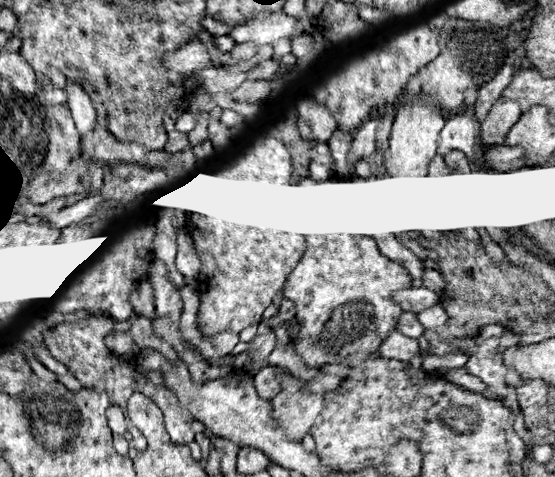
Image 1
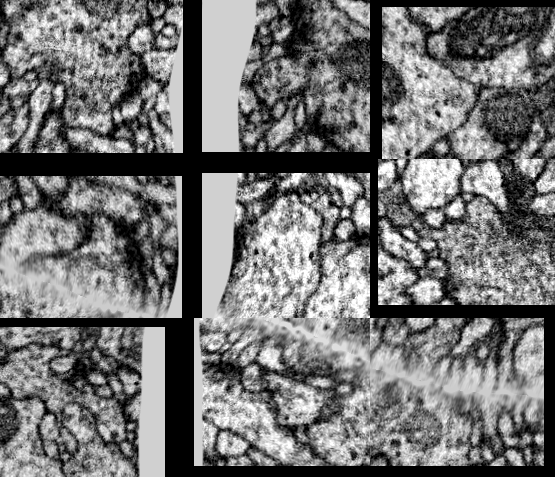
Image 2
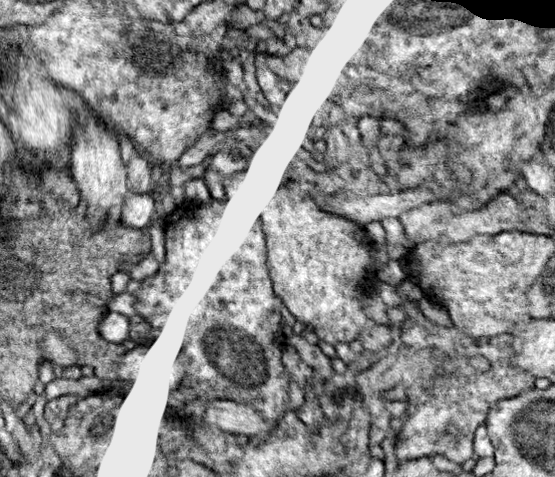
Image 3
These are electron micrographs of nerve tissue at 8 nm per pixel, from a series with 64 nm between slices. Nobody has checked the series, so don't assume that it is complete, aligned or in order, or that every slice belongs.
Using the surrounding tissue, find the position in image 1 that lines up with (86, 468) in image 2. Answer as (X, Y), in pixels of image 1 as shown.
(155, 467)

